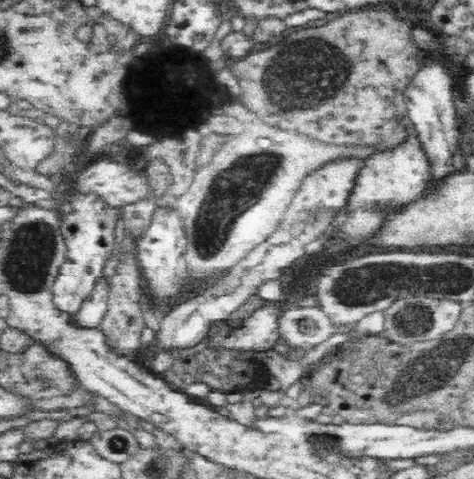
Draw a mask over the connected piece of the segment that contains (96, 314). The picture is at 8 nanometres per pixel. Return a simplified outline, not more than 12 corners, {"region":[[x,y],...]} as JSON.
{"region":[[108,278],[71,316],[80,329],[100,329],[108,311]]}

